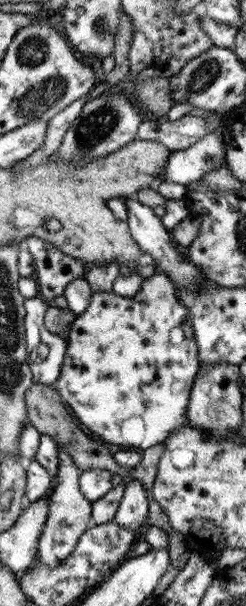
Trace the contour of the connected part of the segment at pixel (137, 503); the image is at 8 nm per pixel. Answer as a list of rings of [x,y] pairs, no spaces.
[[[127,479],[115,519],[125,528],[140,531],[148,520],[148,496],[142,482]]]

